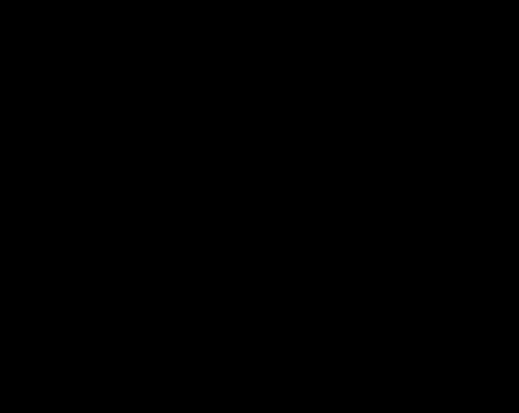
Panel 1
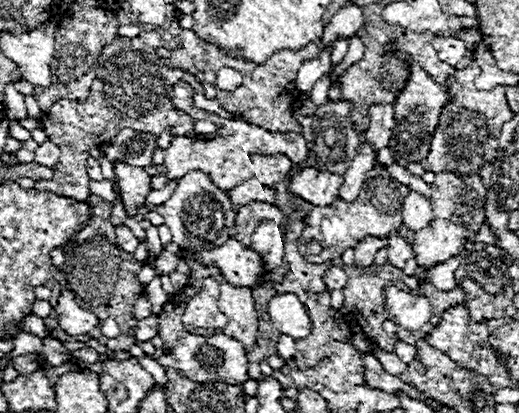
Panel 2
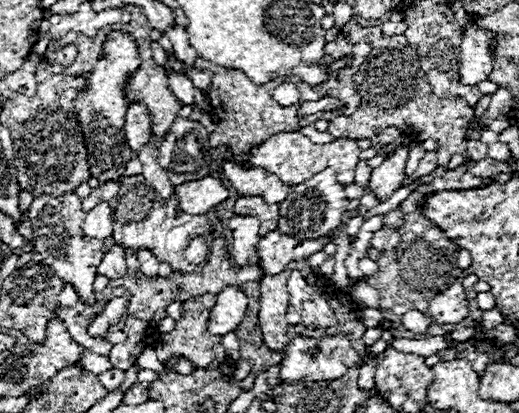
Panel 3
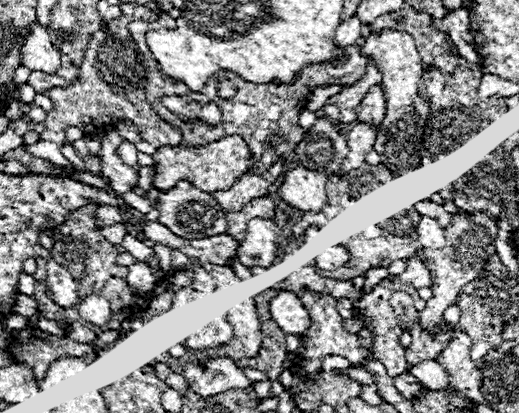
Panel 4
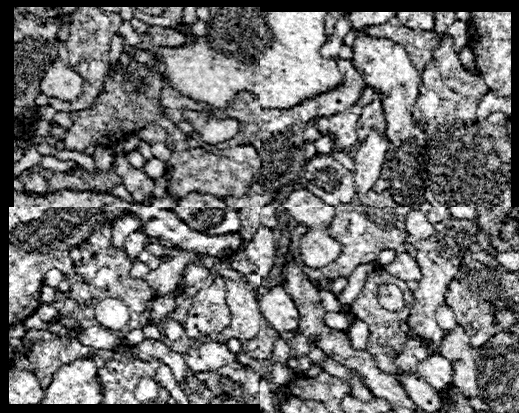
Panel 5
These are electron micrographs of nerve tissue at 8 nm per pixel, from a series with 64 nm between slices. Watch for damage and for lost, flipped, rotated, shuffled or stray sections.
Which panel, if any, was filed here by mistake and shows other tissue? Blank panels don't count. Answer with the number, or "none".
none

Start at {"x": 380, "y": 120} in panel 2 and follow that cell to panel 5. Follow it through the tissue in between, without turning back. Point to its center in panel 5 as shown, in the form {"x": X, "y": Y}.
{"x": 373, "y": 117}

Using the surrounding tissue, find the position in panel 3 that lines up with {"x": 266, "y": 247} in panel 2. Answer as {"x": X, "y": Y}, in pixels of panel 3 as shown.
{"x": 247, "y": 235}

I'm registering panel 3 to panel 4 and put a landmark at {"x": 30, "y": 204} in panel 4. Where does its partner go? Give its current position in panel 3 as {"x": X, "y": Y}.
{"x": 475, "y": 223}

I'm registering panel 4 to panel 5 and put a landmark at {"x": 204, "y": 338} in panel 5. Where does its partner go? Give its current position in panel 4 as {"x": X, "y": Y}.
{"x": 207, "y": 363}

